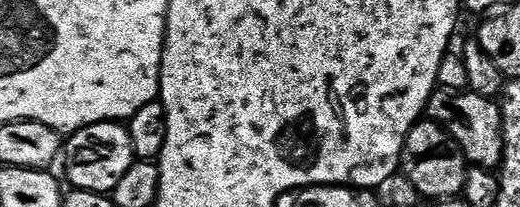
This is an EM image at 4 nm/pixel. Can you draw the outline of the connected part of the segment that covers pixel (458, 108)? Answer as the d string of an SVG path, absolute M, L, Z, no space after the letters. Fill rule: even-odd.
M436 89L425 111L430 121L443 126L455 137L472 167L495 170L503 164L503 111L498 101L470 92Z

